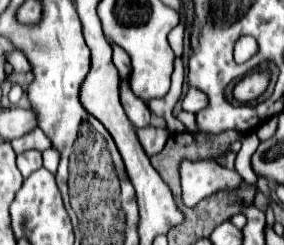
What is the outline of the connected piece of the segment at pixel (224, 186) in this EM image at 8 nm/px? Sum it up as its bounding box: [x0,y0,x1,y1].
[180,160,242,206]

